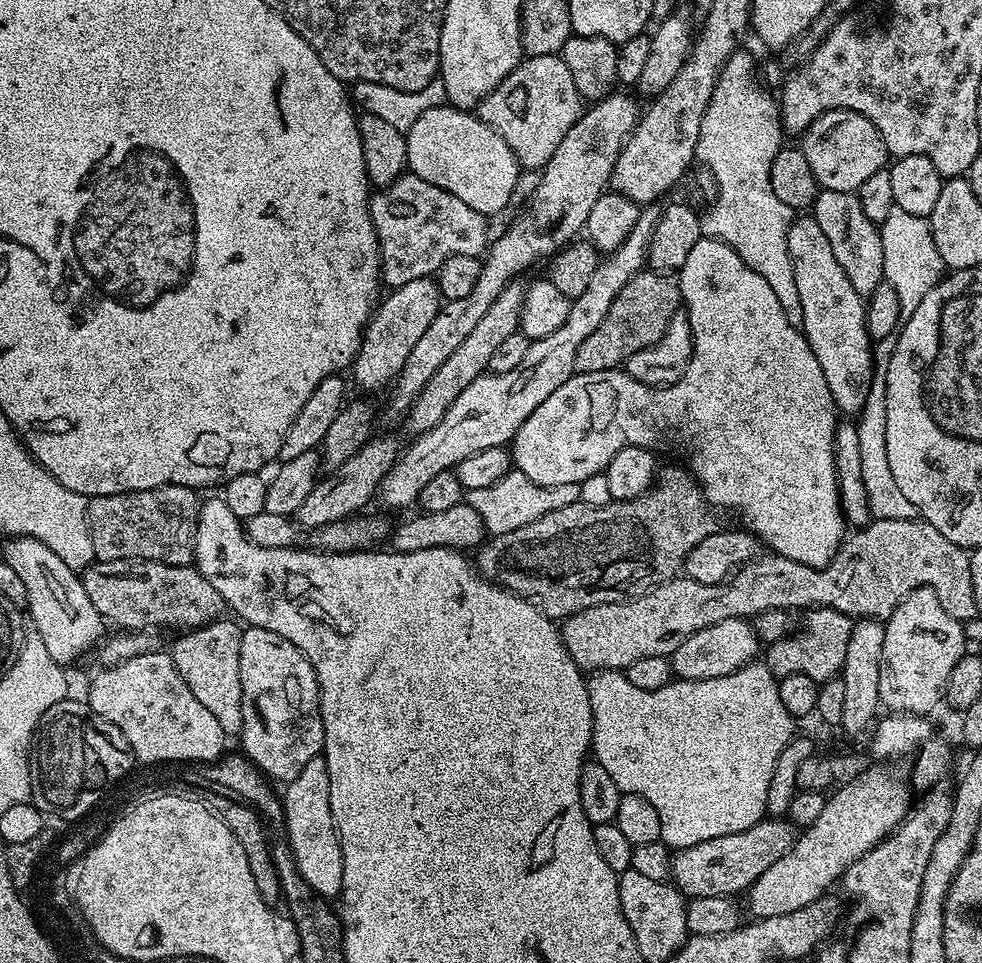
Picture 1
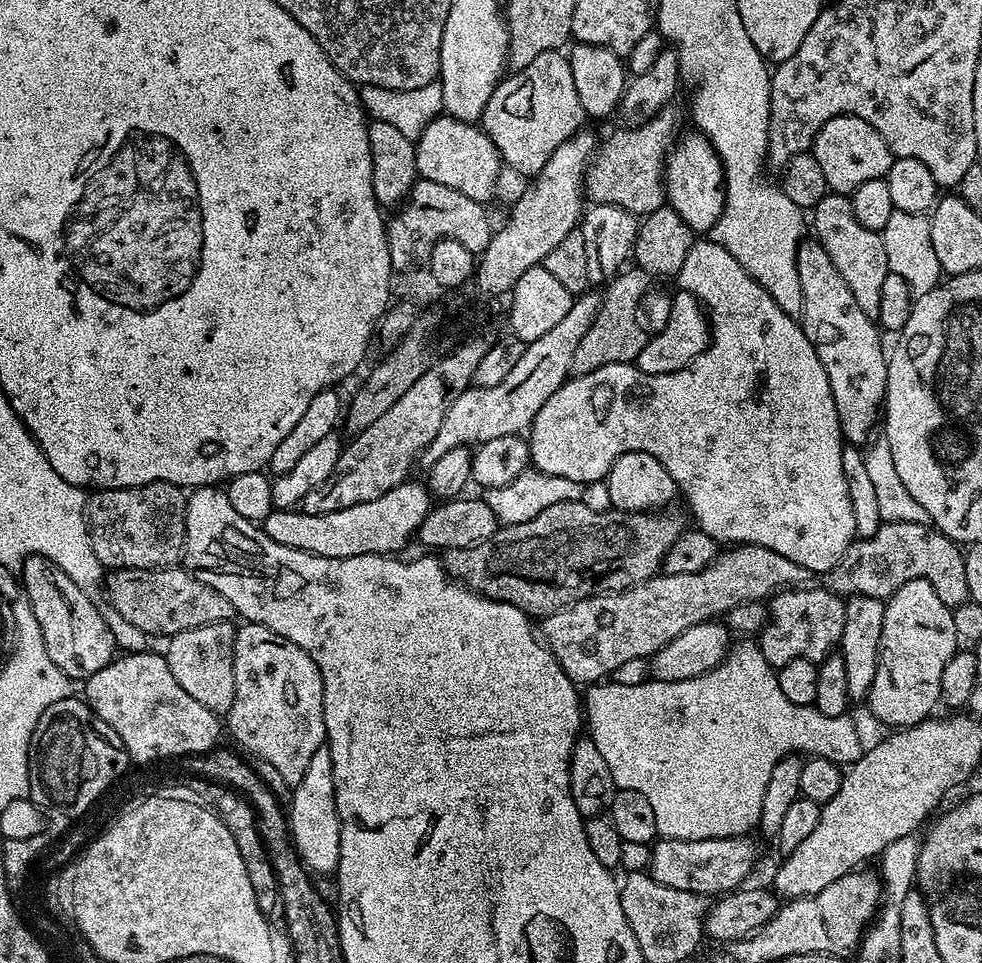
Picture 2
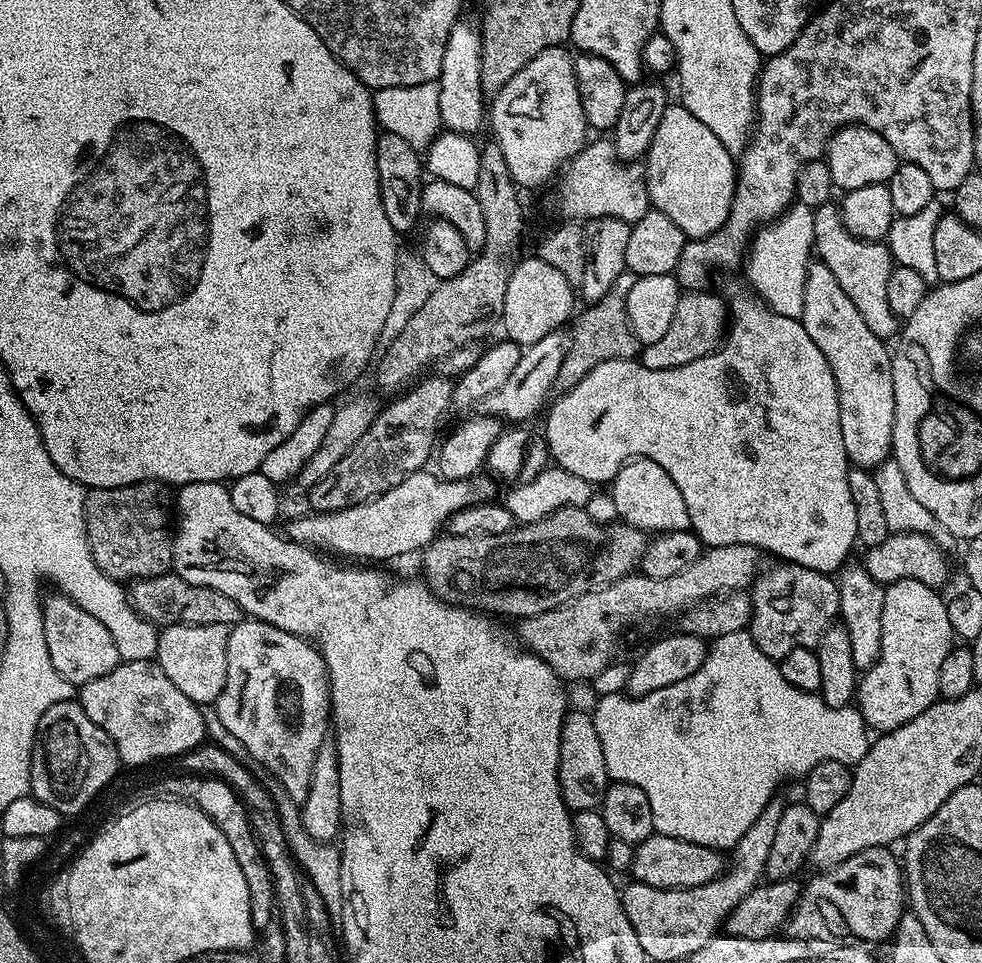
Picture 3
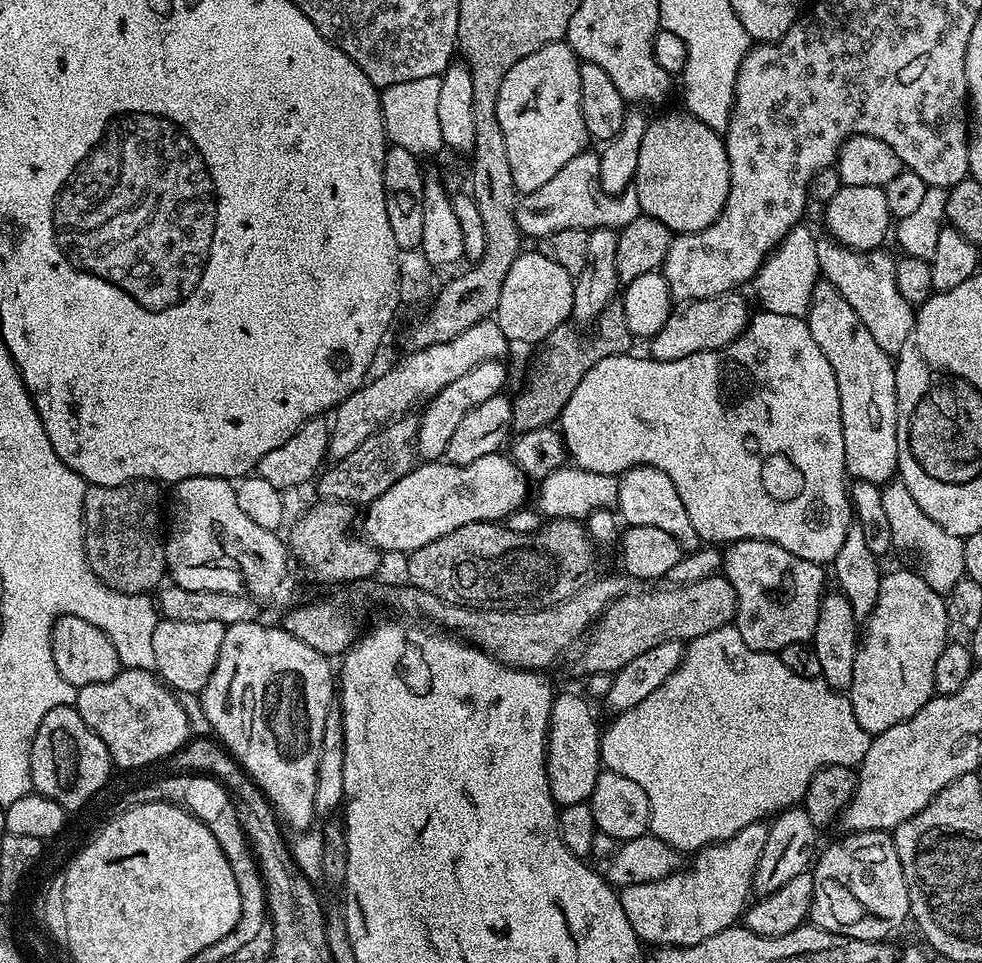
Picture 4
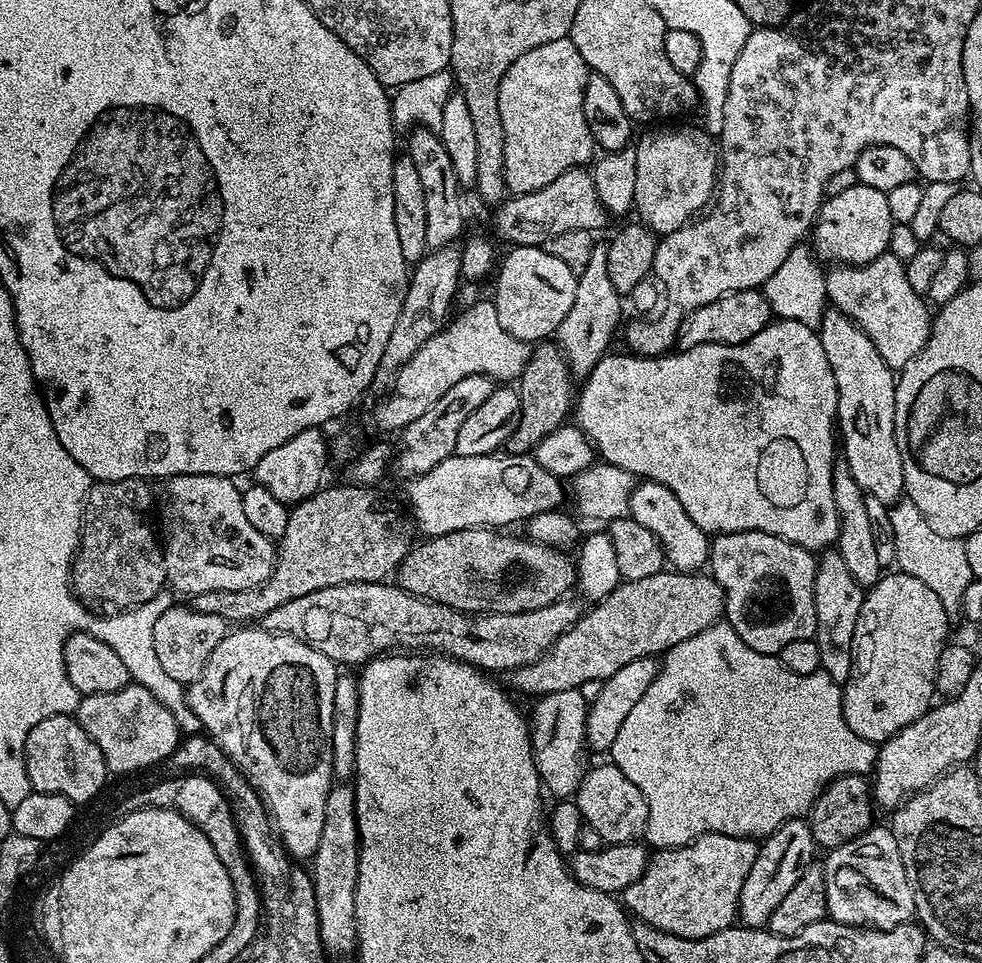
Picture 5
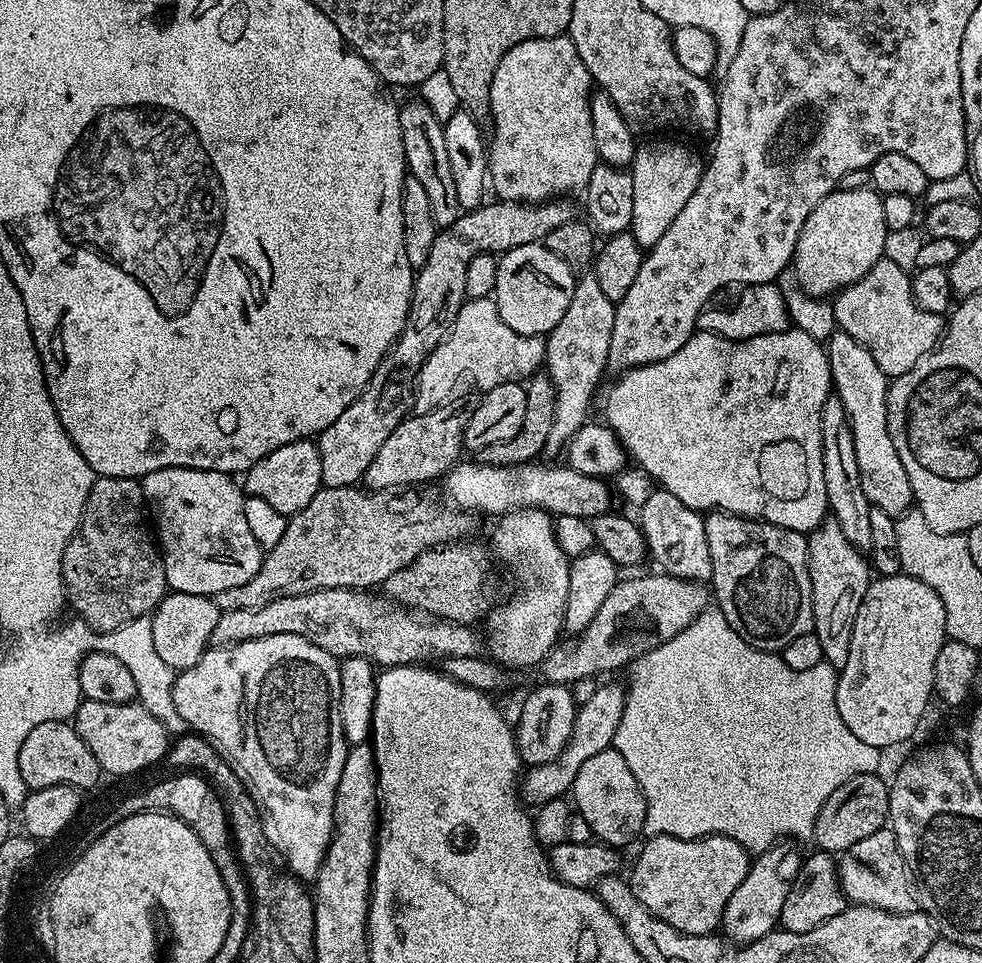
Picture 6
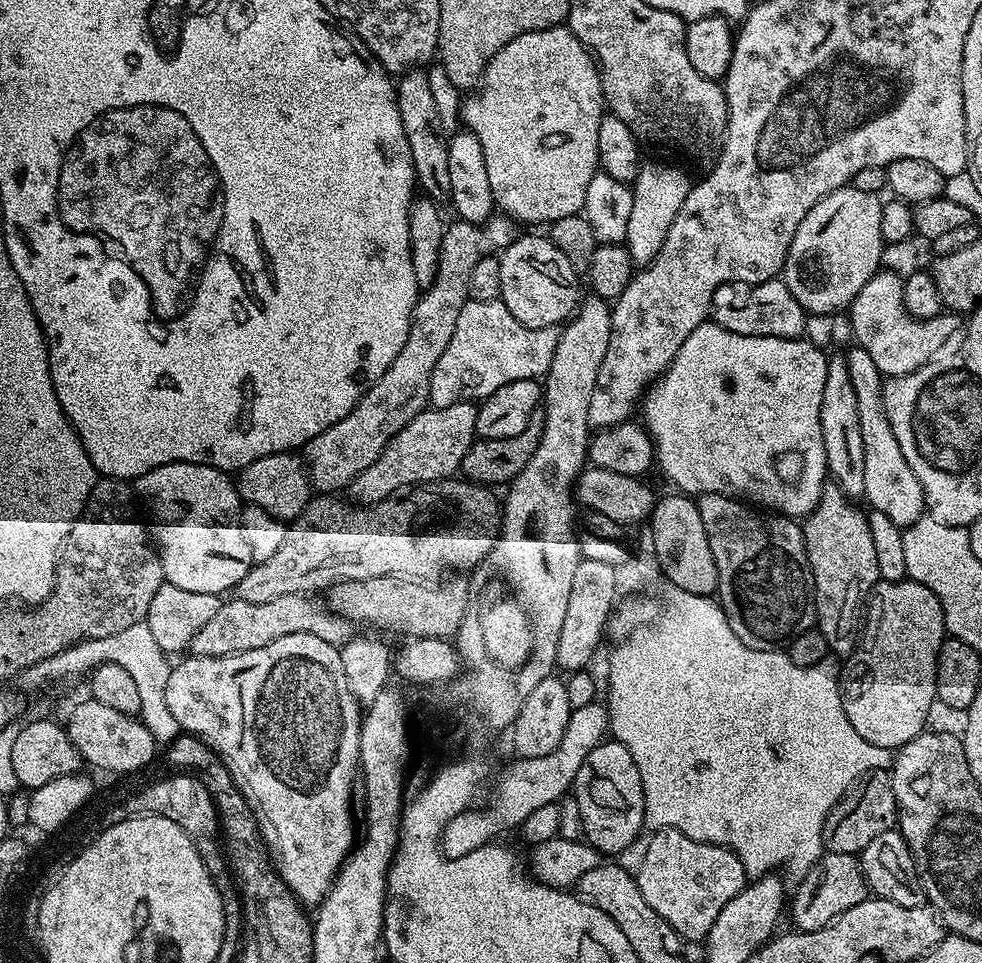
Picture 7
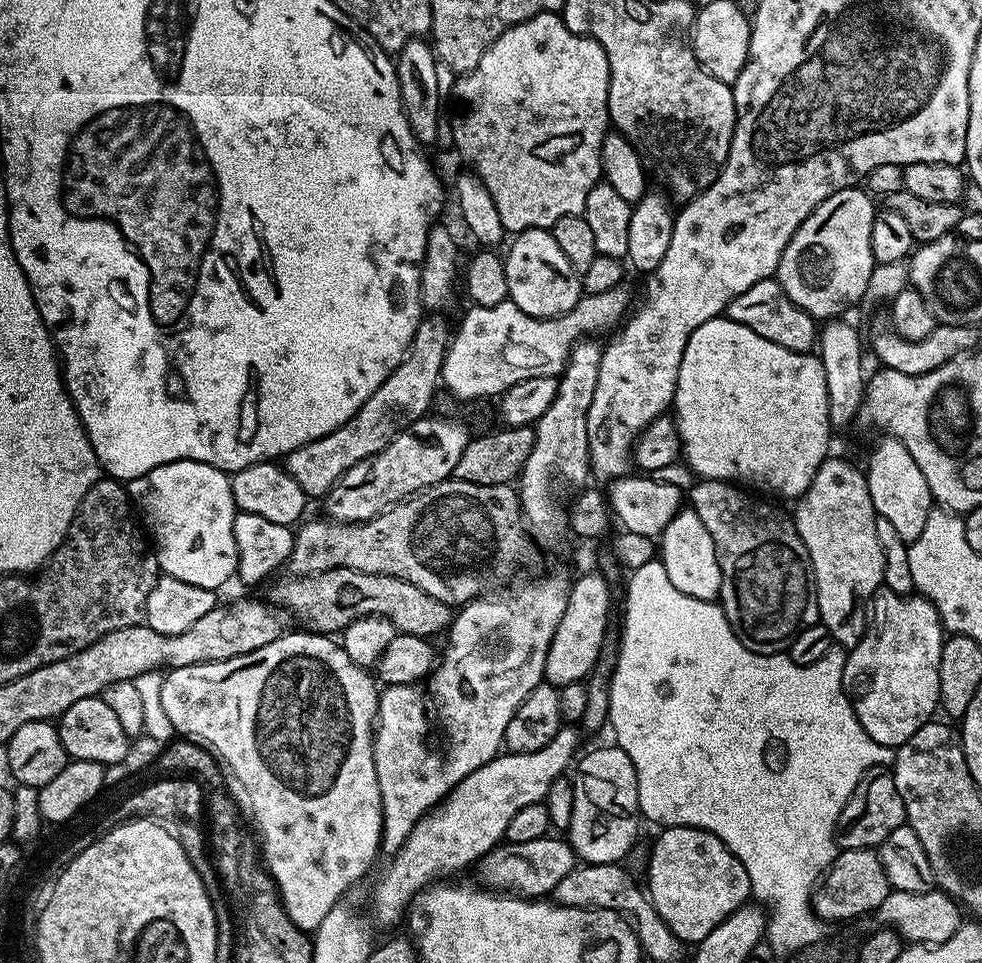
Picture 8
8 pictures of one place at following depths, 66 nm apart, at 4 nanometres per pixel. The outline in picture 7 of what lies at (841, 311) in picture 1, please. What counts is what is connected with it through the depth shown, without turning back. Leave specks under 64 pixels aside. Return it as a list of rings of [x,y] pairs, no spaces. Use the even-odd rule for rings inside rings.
[[[852,346],[846,352],[850,386],[854,386],[854,398],[858,398],[858,426],[862,426],[862,450],[866,454],[866,490],[863,499],[869,500],[871,511],[886,514],[901,530],[908,528],[925,515],[922,482],[910,470],[910,462],[894,438],[894,430],[886,418],[884,409],[884,386],[878,366],[870,359],[870,354],[859,346]]]

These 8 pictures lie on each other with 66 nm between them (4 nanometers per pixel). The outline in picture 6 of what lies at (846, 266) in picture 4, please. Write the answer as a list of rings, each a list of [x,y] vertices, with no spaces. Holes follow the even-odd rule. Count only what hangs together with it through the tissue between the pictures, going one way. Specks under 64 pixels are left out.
[[[881,258],[858,282],[835,293],[831,305],[837,329],[850,334],[854,342],[862,342],[878,362],[878,370],[895,378],[910,371],[940,343],[946,320],[916,305],[910,272],[898,261],[888,259]]]

